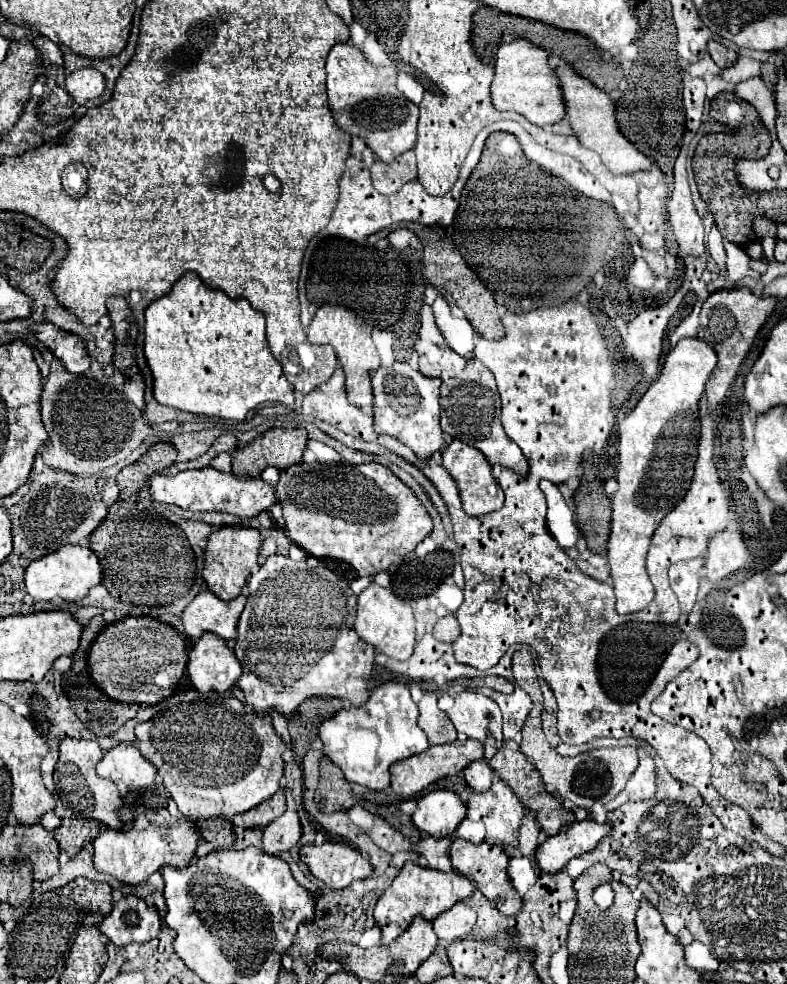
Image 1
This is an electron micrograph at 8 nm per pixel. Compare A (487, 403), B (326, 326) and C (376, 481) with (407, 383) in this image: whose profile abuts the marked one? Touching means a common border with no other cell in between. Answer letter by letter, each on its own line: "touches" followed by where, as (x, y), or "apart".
A: touches (438, 401)
B: touches (371, 384)
C: apart

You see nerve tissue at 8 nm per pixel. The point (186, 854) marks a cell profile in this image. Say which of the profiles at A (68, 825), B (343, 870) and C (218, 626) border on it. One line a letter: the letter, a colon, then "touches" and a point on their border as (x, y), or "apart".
A: touches (93, 845)
B: apart
C: apart

